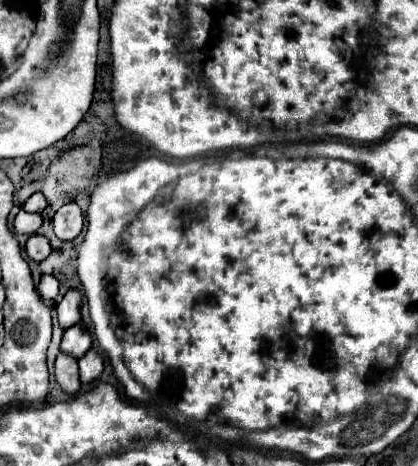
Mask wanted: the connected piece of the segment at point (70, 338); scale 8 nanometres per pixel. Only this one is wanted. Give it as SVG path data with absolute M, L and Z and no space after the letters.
M83 322L73 324L71 328L65 330L63 342L61 342L63 352L67 352L75 358L81 358L89 348L91 348L91 334L89 334L89 330L85 330Z

